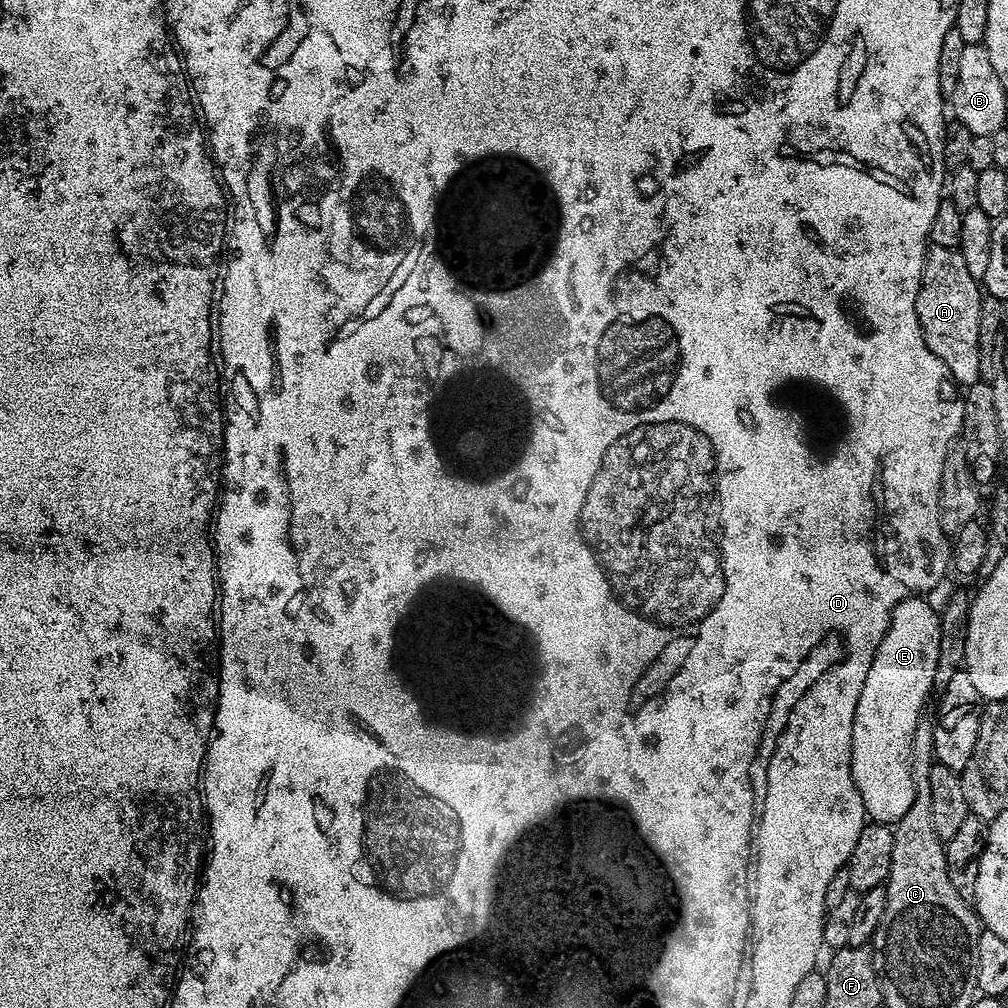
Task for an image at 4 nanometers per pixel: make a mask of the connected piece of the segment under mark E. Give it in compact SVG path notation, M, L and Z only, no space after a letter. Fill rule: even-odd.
M912 596L896 605L892 611L890 626L874 654L874 662L870 662L870 674L866 674L866 682L854 710L852 731L852 773L858 794L862 796L864 815L869 821L895 826L914 802L915 787L910 770L911 739L925 711L923 708L928 700L928 692L933 691L939 641L939 611L932 609L924 598Z

